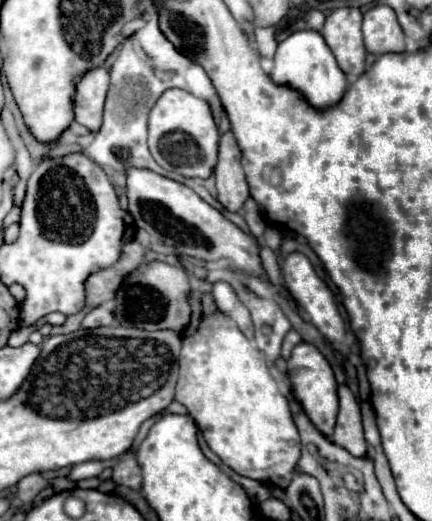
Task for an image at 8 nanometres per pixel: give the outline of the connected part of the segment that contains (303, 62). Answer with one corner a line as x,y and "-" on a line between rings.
312,29
296,31
278,45
270,77
278,85
290,85
292,89
298,89
306,97
306,101
318,109
338,103
348,87
346,75
342,73
342,69
338,69
334,53
330,53
324,37

